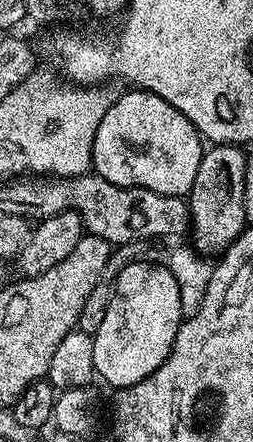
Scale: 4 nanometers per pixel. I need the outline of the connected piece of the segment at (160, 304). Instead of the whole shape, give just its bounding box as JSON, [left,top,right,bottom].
[93,262,185,389]

